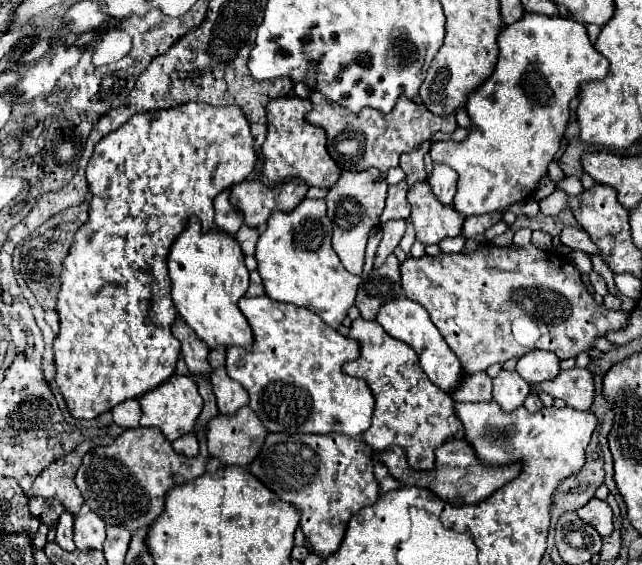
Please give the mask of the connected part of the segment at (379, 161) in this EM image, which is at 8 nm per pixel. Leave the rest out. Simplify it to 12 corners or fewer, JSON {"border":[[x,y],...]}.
{"border":[[310,96],[340,170],[378,168],[420,148],[442,118],[398,98],[390,114]]}

